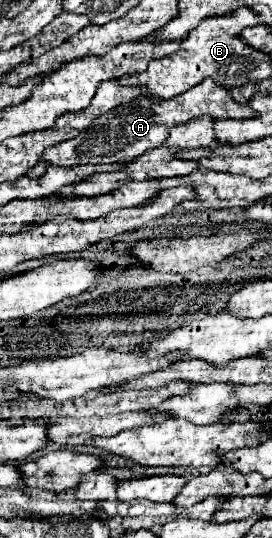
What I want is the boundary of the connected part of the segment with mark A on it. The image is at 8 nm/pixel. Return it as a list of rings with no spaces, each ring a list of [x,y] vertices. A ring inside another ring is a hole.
[[[202,80],[194,88],[182,92],[176,98],[164,100],[156,96],[142,96],[136,98],[130,104],[122,104],[114,110],[110,110],[104,116],[98,116],[90,128],[82,130],[74,140],[66,140],[62,144],[56,144],[46,150],[42,156],[42,162],[36,164],[28,176],[40,176],[44,172],[46,162],[58,164],[58,166],[78,166],[78,164],[100,164],[100,162],[128,162],[150,148],[156,148],[166,140],[170,130],[178,124],[186,124],[200,116],[214,116],[214,118],[250,118],[256,116],[256,112],[248,104],[240,104],[232,98],[230,90],[224,86],[214,84],[214,80]]]

